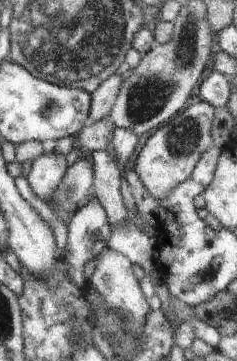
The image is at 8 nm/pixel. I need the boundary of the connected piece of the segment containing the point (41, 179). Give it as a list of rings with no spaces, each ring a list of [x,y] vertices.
[[[56,151],[42,153],[32,161],[30,173],[28,173],[28,183],[30,189],[34,191],[36,197],[48,202],[52,199],[56,187],[60,185],[67,170],[65,156]]]

